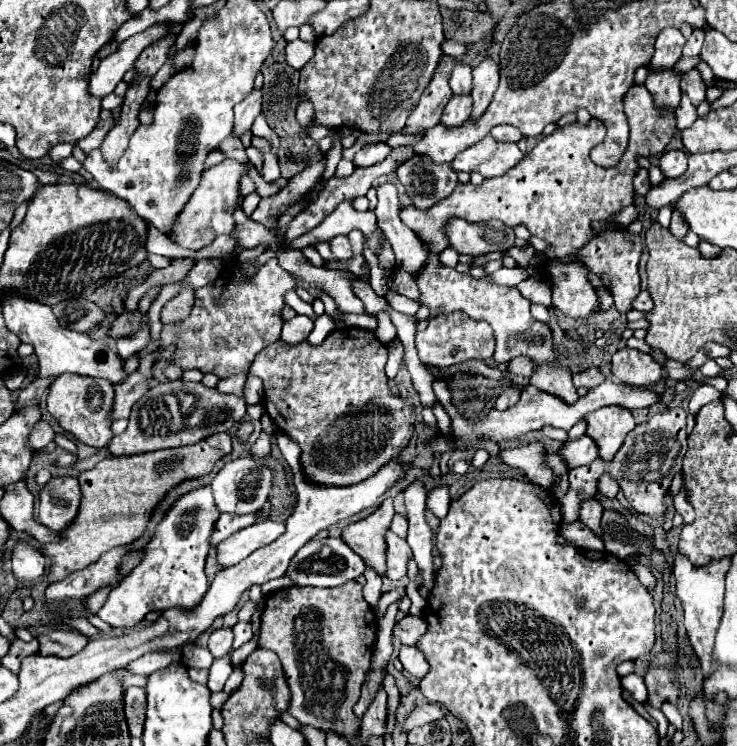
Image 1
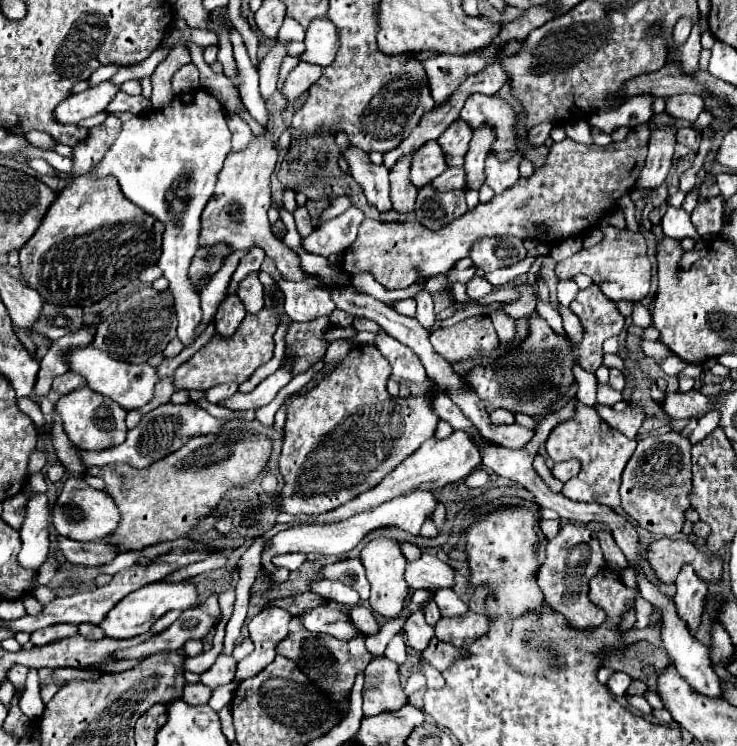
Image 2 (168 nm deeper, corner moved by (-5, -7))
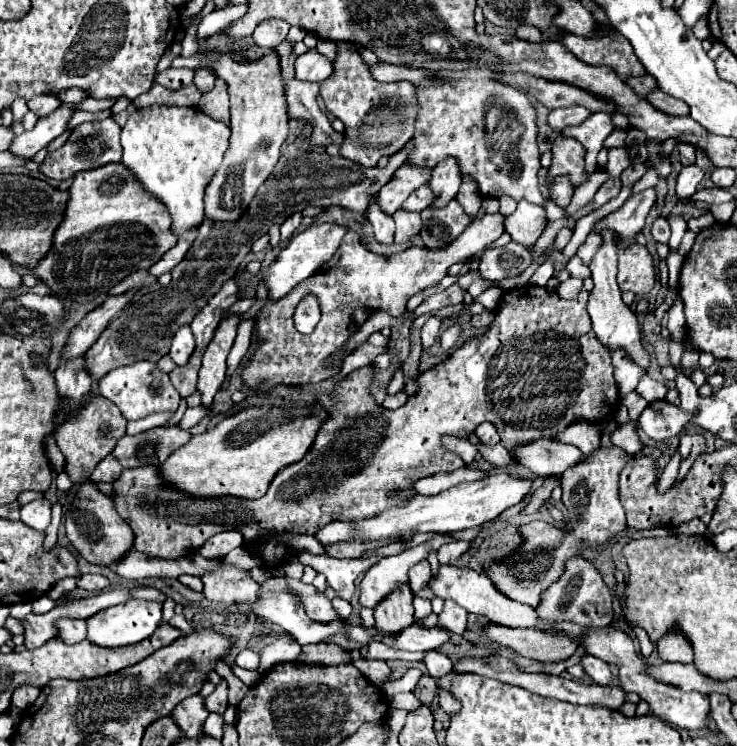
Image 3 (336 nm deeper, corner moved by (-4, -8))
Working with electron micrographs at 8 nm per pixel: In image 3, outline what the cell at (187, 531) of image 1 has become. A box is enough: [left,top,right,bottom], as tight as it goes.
[88,599,162,647]

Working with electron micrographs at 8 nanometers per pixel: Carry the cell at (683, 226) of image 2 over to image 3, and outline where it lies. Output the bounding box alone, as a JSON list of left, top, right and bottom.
[666,251,684,287]

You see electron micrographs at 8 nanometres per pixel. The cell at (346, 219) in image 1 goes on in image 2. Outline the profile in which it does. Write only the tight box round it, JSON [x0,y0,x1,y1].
[237,272,265,314]

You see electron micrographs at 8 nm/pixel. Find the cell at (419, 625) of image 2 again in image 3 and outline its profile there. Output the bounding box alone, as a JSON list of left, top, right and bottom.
[424,651,452,677]

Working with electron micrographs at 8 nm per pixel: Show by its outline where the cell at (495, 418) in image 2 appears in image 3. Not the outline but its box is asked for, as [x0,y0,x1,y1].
[476,423,500,445]

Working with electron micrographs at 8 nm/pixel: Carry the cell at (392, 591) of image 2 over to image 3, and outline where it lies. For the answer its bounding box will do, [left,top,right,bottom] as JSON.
[374,583,414,633]

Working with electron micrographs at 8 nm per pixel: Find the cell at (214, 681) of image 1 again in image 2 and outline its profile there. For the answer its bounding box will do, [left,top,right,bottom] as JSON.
[209,682,237,712]

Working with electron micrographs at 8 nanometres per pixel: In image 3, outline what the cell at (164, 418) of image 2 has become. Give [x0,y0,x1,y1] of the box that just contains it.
[112,425,192,467]

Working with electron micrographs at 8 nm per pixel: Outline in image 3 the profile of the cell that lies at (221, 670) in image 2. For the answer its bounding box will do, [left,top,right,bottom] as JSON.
[206,679,228,713]

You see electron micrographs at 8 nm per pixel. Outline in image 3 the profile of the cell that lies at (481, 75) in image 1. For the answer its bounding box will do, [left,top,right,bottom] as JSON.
[456,175,482,217]

